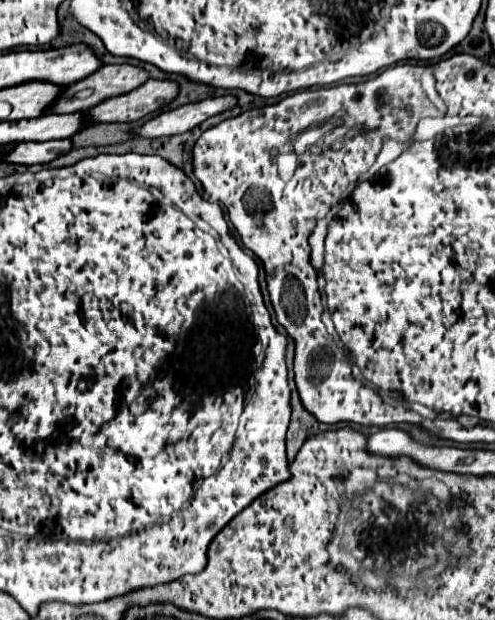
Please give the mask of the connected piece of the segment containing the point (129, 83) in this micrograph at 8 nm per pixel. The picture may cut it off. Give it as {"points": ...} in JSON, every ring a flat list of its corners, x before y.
{"points":[[104,65,86,79,72,83,64,95,48,109,48,113,74,113,94,107,114,95,124,95,150,79,150,73,134,65]]}

